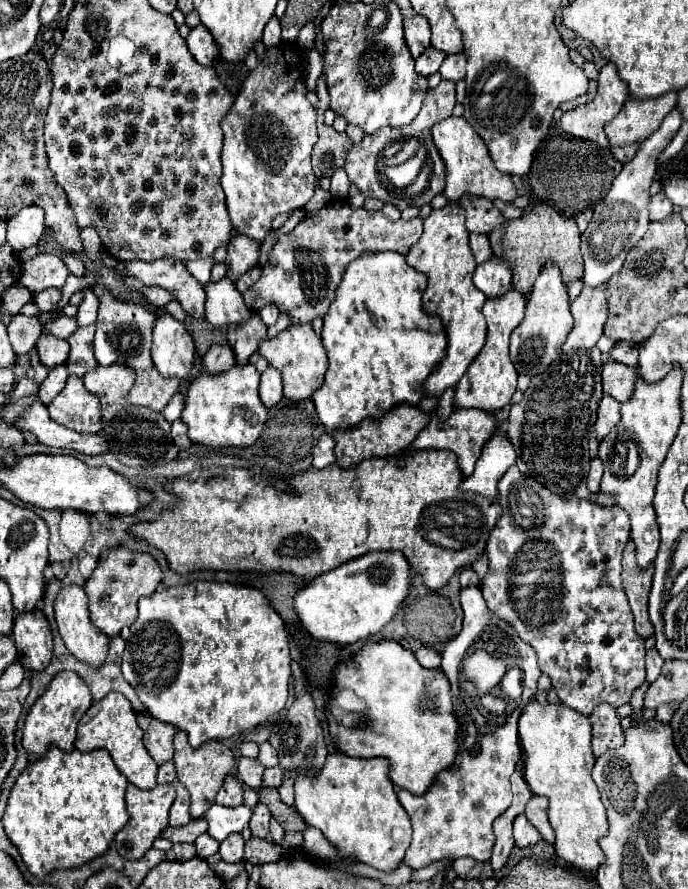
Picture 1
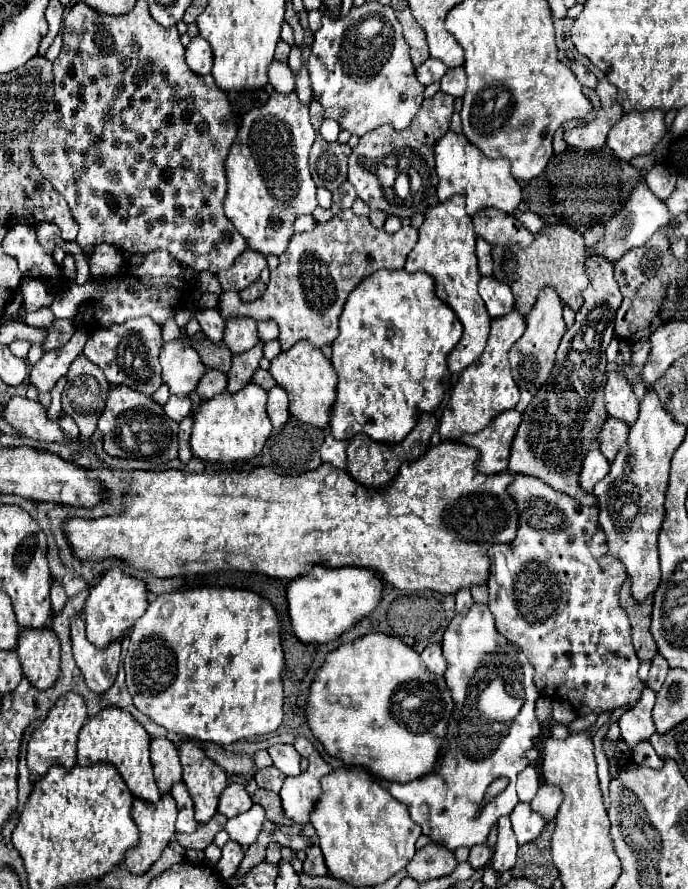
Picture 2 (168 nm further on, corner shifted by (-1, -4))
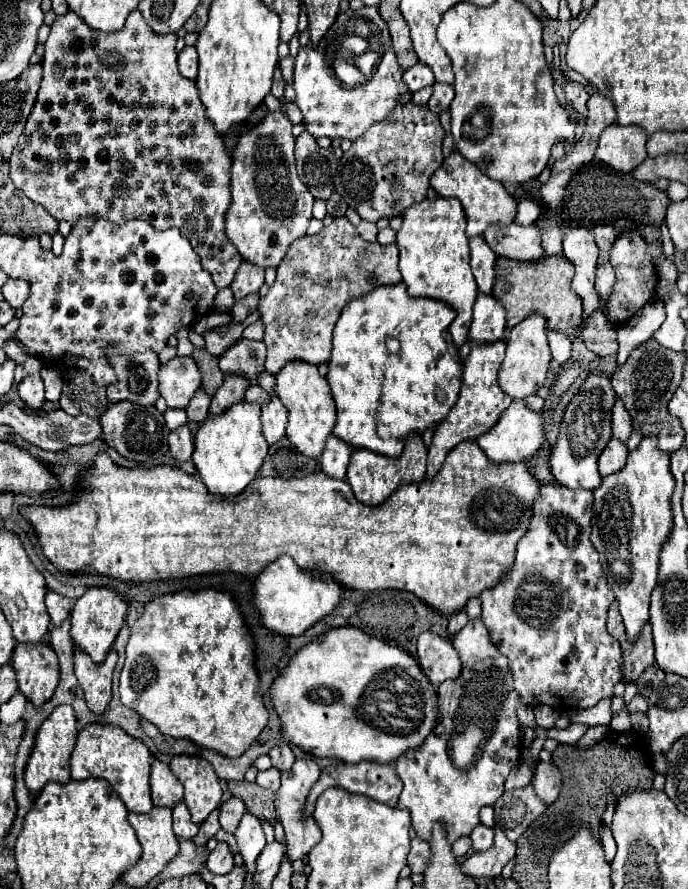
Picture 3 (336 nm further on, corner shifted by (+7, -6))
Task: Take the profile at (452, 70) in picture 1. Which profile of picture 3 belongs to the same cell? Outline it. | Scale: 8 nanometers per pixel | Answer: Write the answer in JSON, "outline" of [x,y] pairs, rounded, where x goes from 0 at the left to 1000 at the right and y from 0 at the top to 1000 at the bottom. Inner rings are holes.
{"outline":[[[629,94],[629,108],[621,115],[621,121],[629,128],[641,128],[644,124],[653,121],[653,117],[658,112],[658,106],[661,106],[658,97],[653,97],[653,94]]]}

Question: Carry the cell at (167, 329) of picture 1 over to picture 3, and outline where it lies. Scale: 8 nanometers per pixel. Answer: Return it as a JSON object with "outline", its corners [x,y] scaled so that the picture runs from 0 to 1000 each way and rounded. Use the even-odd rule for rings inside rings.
{"outline":[[[257,400],[231,416],[231,441],[246,459],[272,459],[292,434],[292,418],[281,403]]]}

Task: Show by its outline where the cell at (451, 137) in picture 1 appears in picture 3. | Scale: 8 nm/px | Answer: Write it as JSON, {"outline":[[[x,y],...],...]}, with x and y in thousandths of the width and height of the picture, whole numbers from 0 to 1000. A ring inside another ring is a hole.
{"outline":[[[658,171],[653,178],[647,178],[641,189],[626,198],[624,207],[638,220],[664,223],[673,229],[673,236],[679,241],[679,265],[682,268],[702,265],[702,261],[717,252],[737,254],[749,245],[751,227],[734,216],[731,207],[705,198],[688,182],[673,178],[667,171]]]}

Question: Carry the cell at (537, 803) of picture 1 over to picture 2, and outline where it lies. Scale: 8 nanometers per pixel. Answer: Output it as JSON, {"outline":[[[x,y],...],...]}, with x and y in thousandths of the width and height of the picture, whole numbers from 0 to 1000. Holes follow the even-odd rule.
{"outline":[[[783,884],[781,895],[772,900],[772,911],[786,916],[792,920],[792,925],[801,925],[815,907],[818,893],[813,893],[813,889],[807,889],[804,884]]]}

